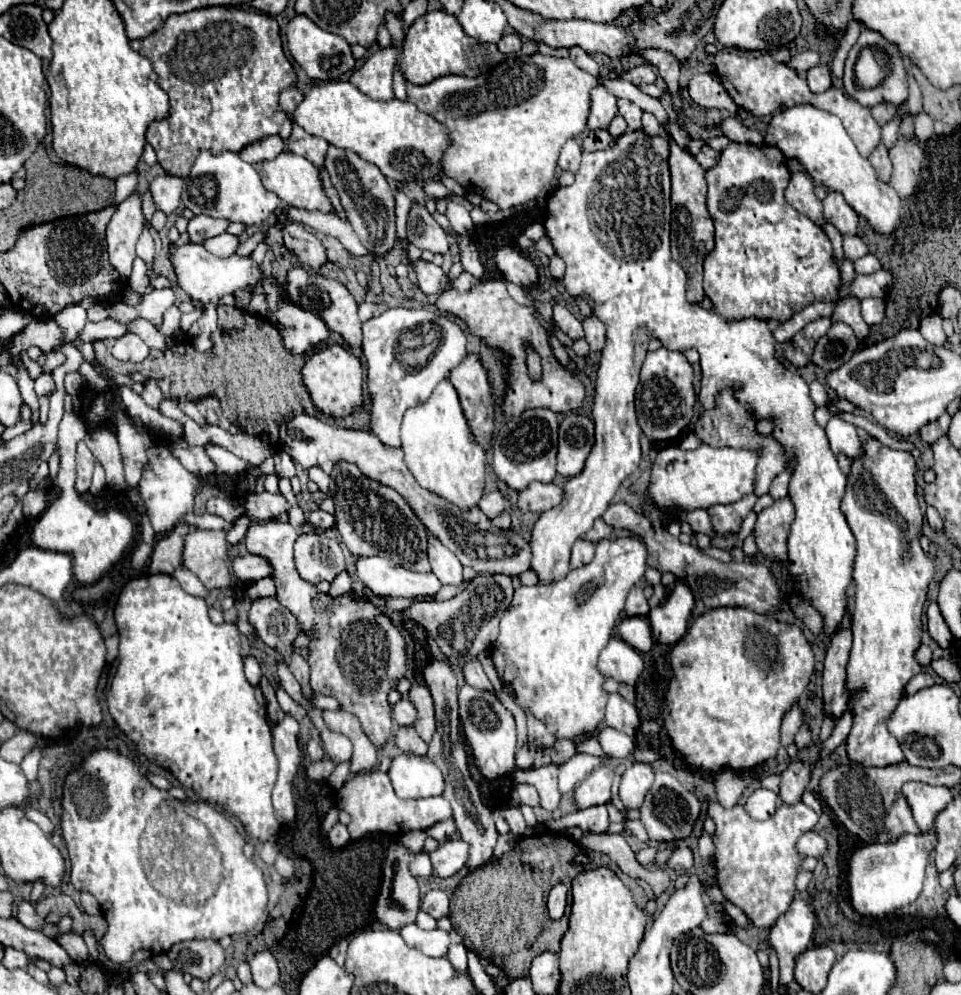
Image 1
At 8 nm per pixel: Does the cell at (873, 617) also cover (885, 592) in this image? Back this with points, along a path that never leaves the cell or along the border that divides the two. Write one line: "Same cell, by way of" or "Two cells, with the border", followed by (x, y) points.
Same cell, by way of (880, 605)

